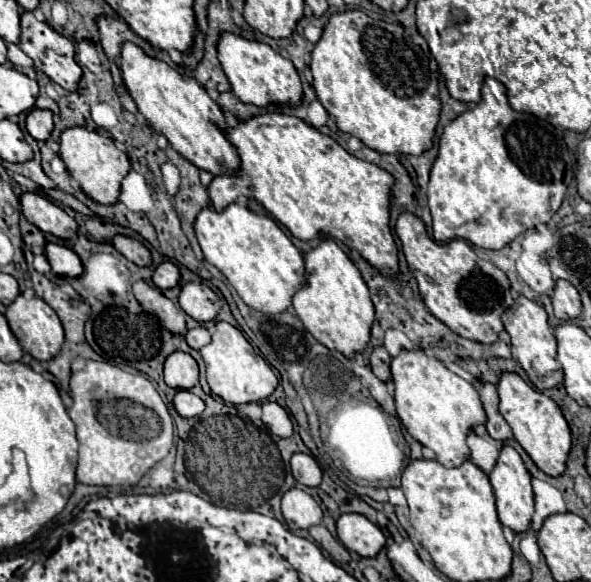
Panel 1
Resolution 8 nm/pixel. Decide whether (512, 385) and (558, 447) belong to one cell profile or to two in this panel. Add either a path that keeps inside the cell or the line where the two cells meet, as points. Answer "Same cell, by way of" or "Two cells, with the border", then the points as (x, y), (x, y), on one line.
Same cell, by way of (523, 391), (549, 453)

